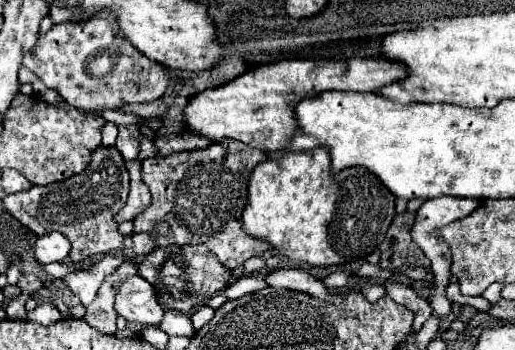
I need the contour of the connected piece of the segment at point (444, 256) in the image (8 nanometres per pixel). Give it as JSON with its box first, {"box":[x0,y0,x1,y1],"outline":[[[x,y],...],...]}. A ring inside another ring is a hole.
{"box":[411,197,481,317],"outline":[[[437,197],[437,199],[427,199],[417,215],[415,215],[415,225],[411,229],[411,237],[413,241],[421,247],[421,251],[425,253],[425,257],[431,261],[431,271],[433,271],[433,293],[431,293],[431,309],[433,309],[433,315],[437,317],[445,317],[449,313],[449,299],[445,295],[445,287],[449,285],[449,279],[451,279],[451,251],[449,251],[449,245],[445,243],[445,239],[441,237],[441,227],[457,221],[457,219],[463,219],[467,215],[471,215],[473,211],[477,211],[481,207],[481,199],[459,199],[459,197]]]}

